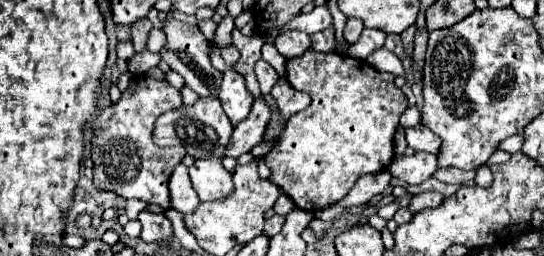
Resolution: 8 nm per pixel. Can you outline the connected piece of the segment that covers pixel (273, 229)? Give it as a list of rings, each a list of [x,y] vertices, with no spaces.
[[[275,215],[274,218],[269,218],[265,221],[263,233],[269,235],[269,237],[277,235],[281,231],[284,222],[285,218],[282,218],[277,215]]]

